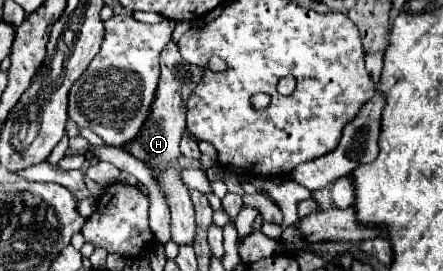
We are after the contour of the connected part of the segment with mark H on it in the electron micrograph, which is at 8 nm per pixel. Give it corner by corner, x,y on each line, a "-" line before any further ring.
169,42
165,46
165,50
161,52
161,76
159,76
159,84
157,84
155,102
149,110
149,118
145,120
145,126
141,128
137,138
133,138
125,146
121,146
121,150
129,152
137,160
145,162
155,172
155,180
163,188
167,206
171,210
171,240
175,244
193,244
193,238
195,238
195,210
193,210
193,202
189,198
187,186
181,180
183,166
179,162
179,156
181,156
179,144
187,130
187,126
185,126
187,98
197,88
197,82
201,82
203,72
205,70
201,70
201,66
193,66
193,64
185,62
179,54
177,44

